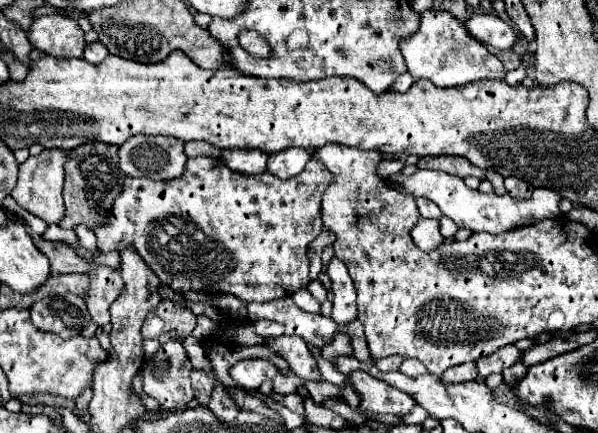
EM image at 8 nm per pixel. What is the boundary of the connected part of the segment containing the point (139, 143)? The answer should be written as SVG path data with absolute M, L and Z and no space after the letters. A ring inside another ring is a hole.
M138 135L120 145L120 169L130 177L168 181L186 171L184 141L164 135Z

